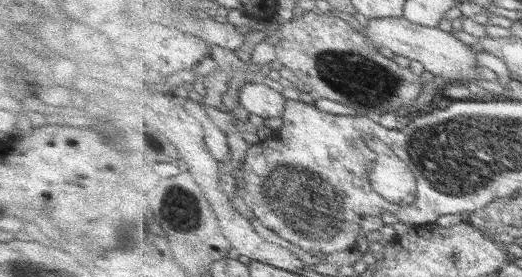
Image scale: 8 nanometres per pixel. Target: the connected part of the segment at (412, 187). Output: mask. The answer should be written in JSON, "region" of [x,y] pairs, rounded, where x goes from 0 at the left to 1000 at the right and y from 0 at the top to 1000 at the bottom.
{"region":[[[703,487],[703,516],[715,542],[709,635],[716,682],[741,722],[768,744],[787,744],[797,722],[799,632],[761,545],[738,505]]]}

